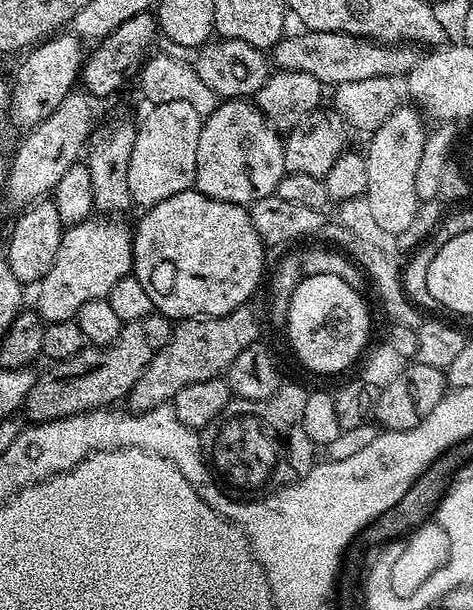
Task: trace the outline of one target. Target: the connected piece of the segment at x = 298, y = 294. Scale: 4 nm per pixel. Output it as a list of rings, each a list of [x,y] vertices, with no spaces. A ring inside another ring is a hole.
[[[304,275],[294,289],[286,310],[288,343],[304,367],[320,375],[336,375],[344,371],[356,358],[365,354],[368,330],[372,319],[368,316],[365,296],[354,290],[342,277],[333,275]]]

